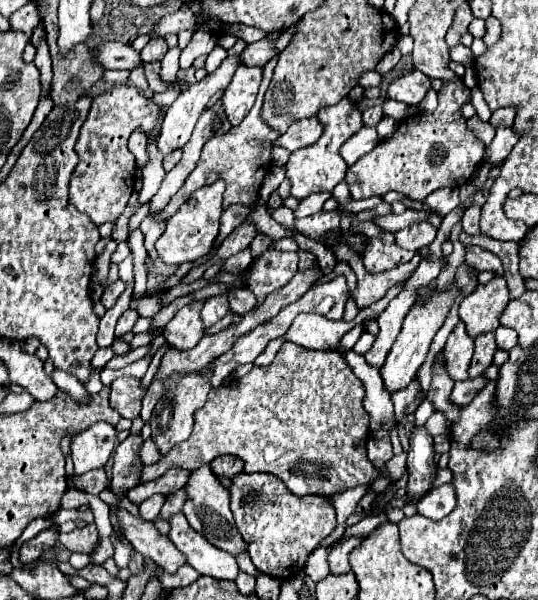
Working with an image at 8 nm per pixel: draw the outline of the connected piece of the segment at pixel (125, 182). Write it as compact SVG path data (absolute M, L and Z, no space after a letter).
M114 85L110 91L94 97L88 119L84 121L76 141L80 161L70 177L68 199L96 225L106 221L114 223L132 195L136 181L136 159L128 149L128 137L134 129L140 129L148 139L156 139L160 135L162 117L162 109L152 99L142 95L134 85Z

